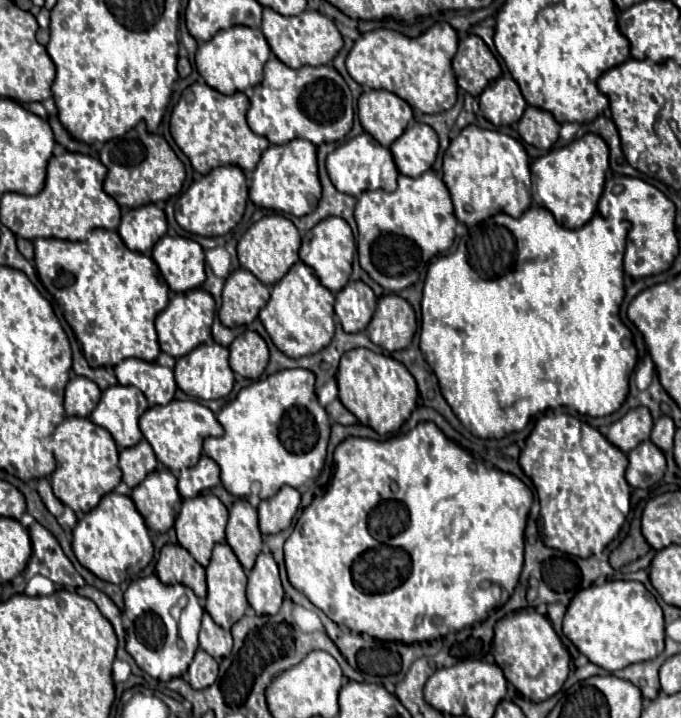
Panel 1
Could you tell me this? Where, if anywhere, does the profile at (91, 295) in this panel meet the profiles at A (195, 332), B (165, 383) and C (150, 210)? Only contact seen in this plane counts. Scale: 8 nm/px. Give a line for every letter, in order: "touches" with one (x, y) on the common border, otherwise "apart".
A: touches (155, 326)
B: touches (134, 358)
C: touches (130, 248)

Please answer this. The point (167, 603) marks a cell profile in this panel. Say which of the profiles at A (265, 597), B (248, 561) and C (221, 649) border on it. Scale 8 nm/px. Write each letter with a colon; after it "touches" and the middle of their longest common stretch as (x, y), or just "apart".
A: apart
B: apart
C: touches (199, 630)

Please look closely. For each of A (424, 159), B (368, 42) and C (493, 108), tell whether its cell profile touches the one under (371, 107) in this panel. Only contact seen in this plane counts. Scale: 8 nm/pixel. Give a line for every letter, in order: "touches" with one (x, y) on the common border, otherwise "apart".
A: touches (402, 133)
B: touches (394, 94)
C: apart

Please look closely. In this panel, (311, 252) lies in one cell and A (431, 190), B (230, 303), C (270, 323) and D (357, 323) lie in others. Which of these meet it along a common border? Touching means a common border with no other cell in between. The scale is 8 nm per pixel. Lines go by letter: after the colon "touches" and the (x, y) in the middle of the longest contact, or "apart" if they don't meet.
A: touches (355, 247)
B: apart
C: touches (317, 276)
D: touches (343, 286)

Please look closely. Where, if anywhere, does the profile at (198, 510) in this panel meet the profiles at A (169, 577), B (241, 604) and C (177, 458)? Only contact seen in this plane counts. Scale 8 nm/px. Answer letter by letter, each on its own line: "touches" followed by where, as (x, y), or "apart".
A: touches (191, 555)
B: touches (211, 551)
C: apart

